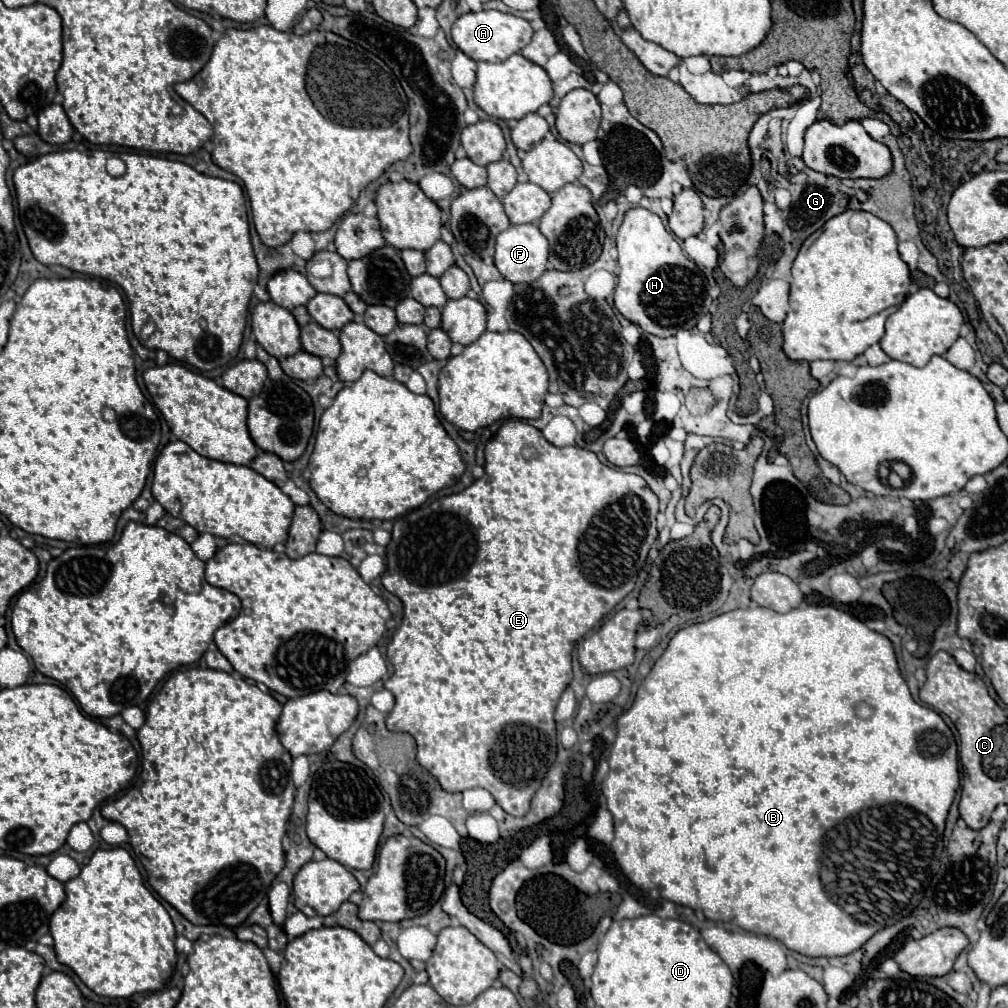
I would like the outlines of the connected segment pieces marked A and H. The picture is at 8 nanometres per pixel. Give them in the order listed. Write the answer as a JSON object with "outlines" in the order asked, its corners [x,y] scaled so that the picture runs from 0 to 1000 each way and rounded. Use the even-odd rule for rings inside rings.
{"outlines":[[[[476,11],[476,13],[462,13],[454,17],[448,25],[448,39],[458,53],[462,53],[470,61],[500,61],[510,53],[516,53],[524,41],[528,39],[527,22],[518,17],[498,13],[498,11]]],[[[623,207],[615,229],[613,243],[613,283],[609,291],[611,307],[641,330],[667,334],[675,326],[688,326],[706,303],[700,273],[685,259],[667,233],[659,227],[655,215],[643,207]]]]}

